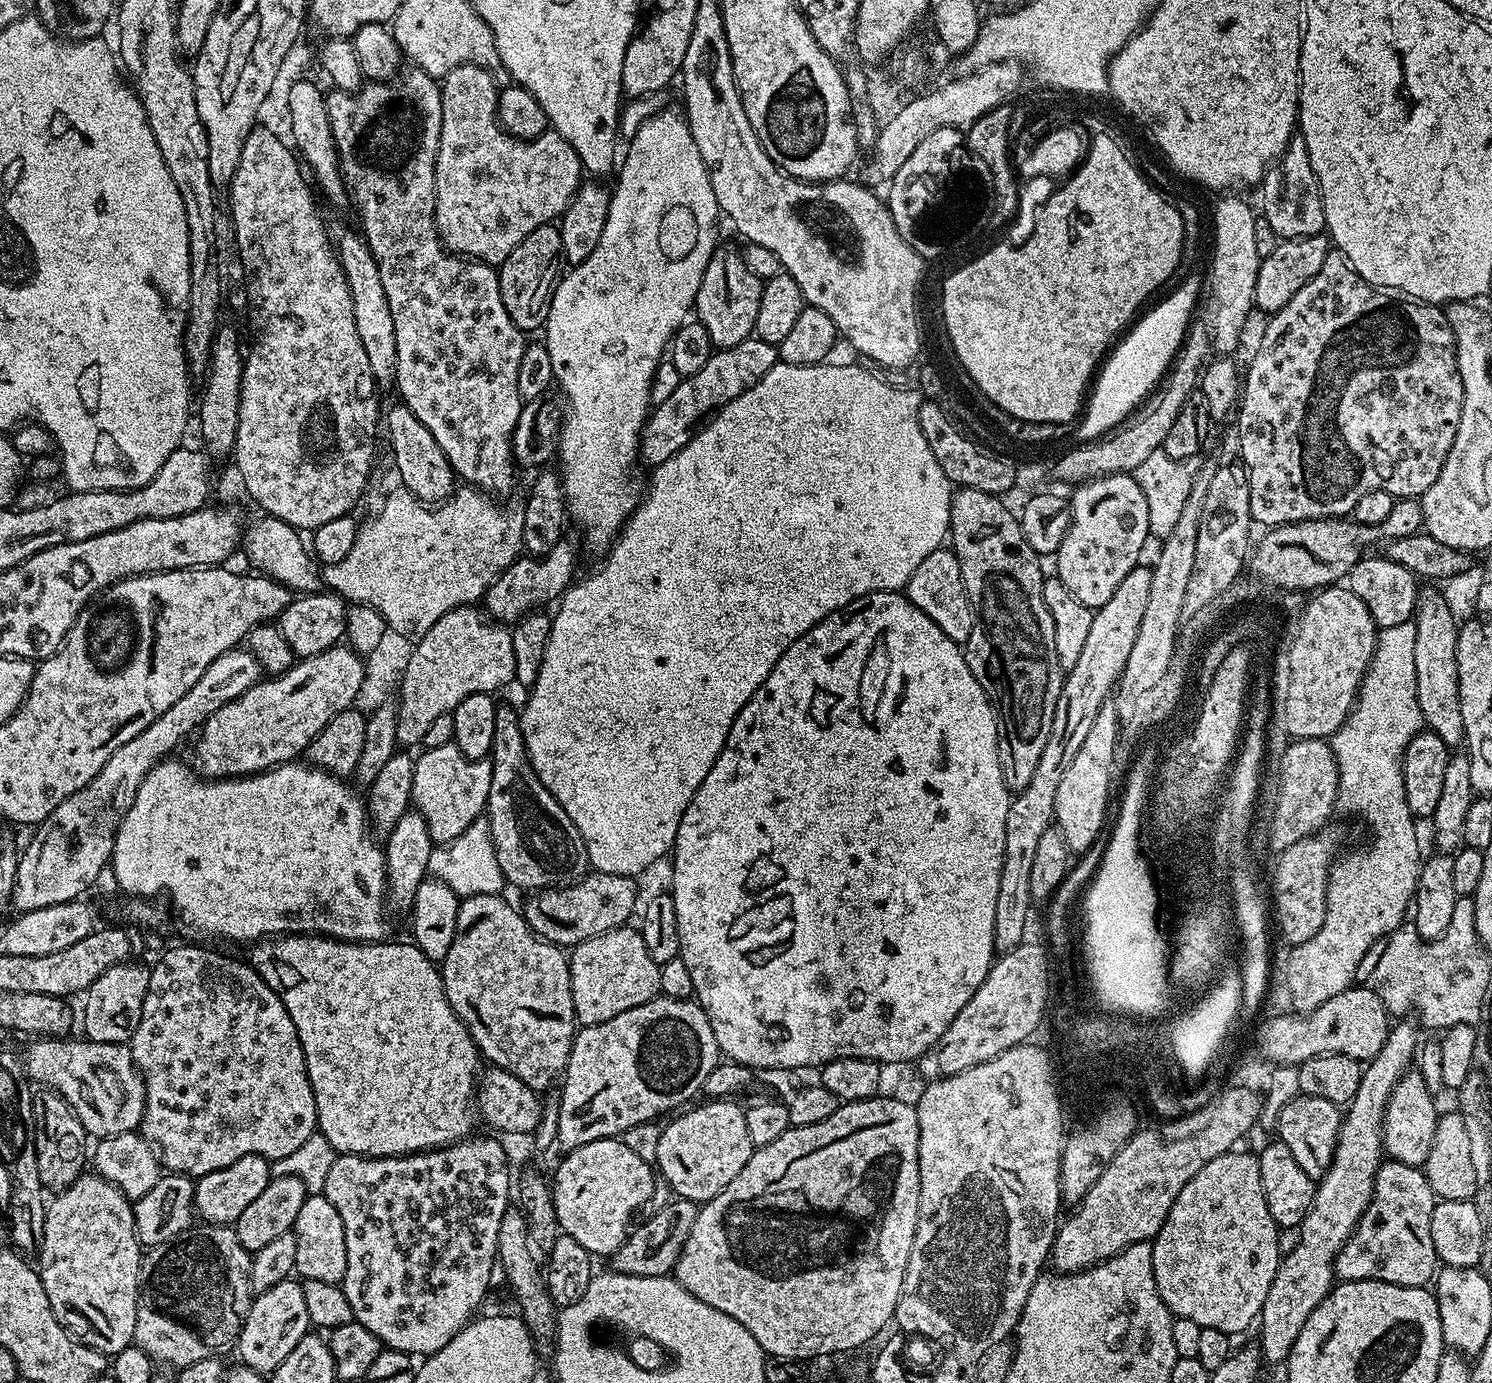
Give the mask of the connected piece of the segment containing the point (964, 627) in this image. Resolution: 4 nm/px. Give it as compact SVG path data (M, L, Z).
M942 546L934 550L934 554L920 563L918 570L910 574L906 595L911 604L918 606L918 610L922 610L922 614L942 630L942 634L949 636L955 644L967 644L976 616L972 613L972 603L962 582L962 566L958 566L958 558L951 547Z

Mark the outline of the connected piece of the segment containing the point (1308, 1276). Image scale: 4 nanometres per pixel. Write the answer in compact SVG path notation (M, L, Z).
M1404 1018L1391 1025L1382 1050L1363 1065L1358 1094L1347 1105L1340 1122L1340 1133L1332 1165L1316 1186L1316 1197L1310 1214L1301 1222L1296 1245L1292 1253L1280 1261L1274 1282L1270 1282L1270 1294L1258 1317L1260 1341L1258 1347L1263 1359L1272 1364L1283 1365L1292 1353L1306 1318L1328 1297L1334 1287L1336 1256L1344 1249L1344 1243L1356 1229L1356 1224L1372 1200L1376 1185L1376 1171L1380 1169L1384 1150L1384 1115L1392 1097L1394 1086L1413 1067L1414 1057L1422 1036L1416 1033L1417 1025Z

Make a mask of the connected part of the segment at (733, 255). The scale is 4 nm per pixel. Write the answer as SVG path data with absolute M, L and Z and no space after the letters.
M717 247L702 274L694 305L695 319L706 326L706 332L717 349L738 346L738 342L749 339L755 333L758 302L762 302L763 289L764 281L749 270L737 249L735 252L732 248Z

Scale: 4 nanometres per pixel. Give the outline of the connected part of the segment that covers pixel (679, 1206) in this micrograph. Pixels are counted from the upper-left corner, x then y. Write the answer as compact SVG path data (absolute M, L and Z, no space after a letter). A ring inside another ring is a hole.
M672 1198L665 1208L660 1208L645 1224L637 1223L634 1231L610 1257L611 1271L635 1276L666 1276L675 1269L678 1258L686 1246L686 1238L694 1226L698 1211L697 1201Z

